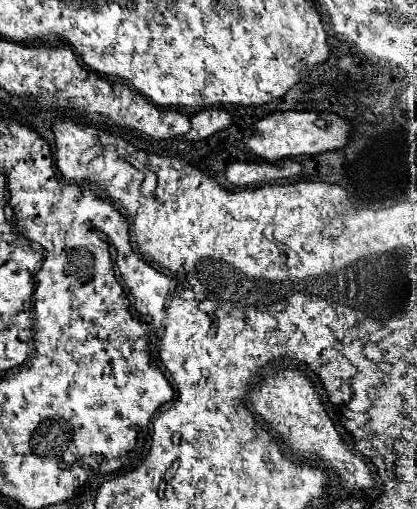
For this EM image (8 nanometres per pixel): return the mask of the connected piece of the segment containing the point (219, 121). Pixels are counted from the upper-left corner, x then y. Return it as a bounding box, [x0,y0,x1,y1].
[182,108,232,140]

